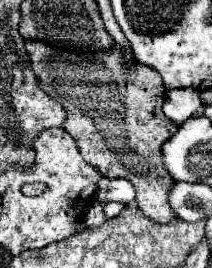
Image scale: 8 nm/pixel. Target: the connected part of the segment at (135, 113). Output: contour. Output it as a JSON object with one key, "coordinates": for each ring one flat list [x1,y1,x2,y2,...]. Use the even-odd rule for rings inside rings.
{"coordinates":[[33,39,27,41,27,53,31,59,31,69,37,75,39,87,55,101,69,103,69,107,63,107,67,113,65,123,61,125,77,143,77,149,81,151,85,163,93,165,97,171,101,171,103,177,115,179,123,177,133,183,135,187,135,199,139,203,139,209,151,217,153,221,173,221,175,213,169,209,169,185,173,185,169,173,165,173,161,165,161,145,177,131,177,125,163,115,163,99,165,99,165,87,161,85,161,77,153,73,153,69,135,65,123,69,123,49,113,43,109,51,95,51,89,59,81,57,69,57,67,53,61,53,61,49,47,45,45,41]]}

